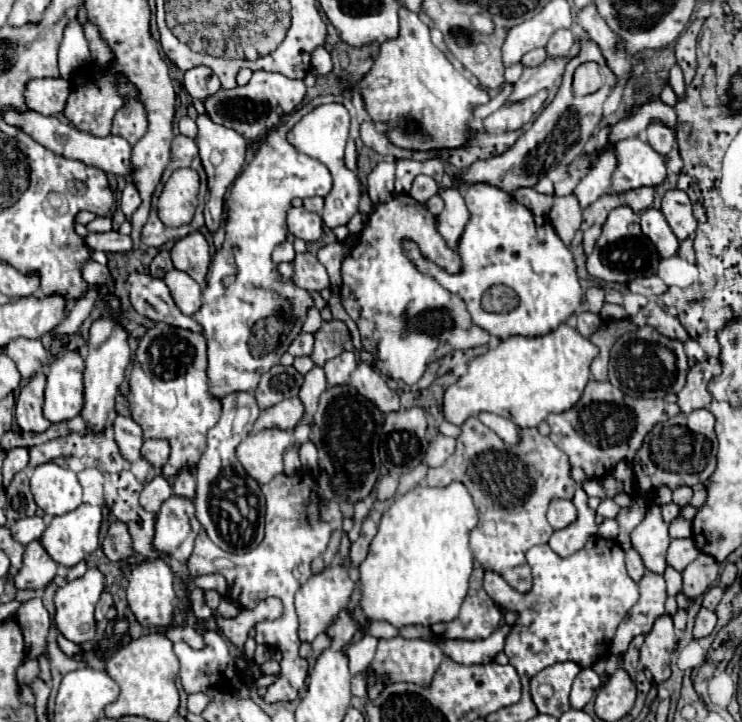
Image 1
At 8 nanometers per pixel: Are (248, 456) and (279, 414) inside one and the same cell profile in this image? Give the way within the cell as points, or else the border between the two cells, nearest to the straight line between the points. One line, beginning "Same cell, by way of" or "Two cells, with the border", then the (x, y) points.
Two cells, with the border (252, 433), (257, 433), (261, 430), (271, 428), (280, 428), (281, 430), (291, 432)

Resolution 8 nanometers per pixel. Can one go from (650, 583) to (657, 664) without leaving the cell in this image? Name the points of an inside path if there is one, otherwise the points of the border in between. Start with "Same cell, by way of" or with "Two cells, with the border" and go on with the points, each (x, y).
Two cells, with the border (644, 635), (647, 635), (652, 630), (655, 620), (660, 615), (666, 613)

